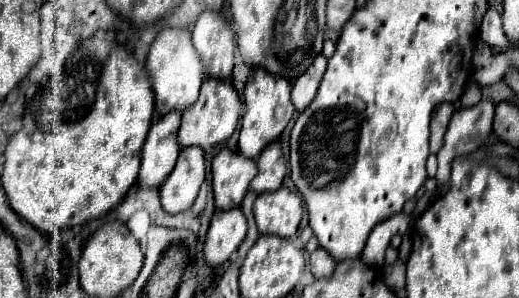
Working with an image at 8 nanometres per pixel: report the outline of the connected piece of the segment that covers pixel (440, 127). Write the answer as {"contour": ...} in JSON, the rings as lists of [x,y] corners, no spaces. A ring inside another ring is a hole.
{"contour":[[[451,103],[447,105],[439,105],[439,109],[435,111],[433,119],[431,119],[431,139],[429,139],[429,147],[431,147],[431,153],[437,153],[443,145],[443,135],[447,131],[447,125],[451,121],[455,113],[455,107]]]}

